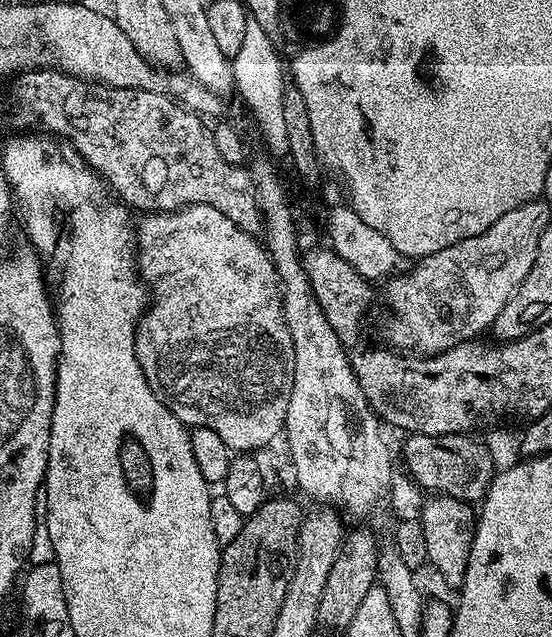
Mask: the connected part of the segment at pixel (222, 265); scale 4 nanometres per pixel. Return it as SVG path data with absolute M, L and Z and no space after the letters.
M206 204L183 206L180 210L148 212L141 218L144 219L138 222L134 230L134 245L139 277L150 291L150 305L136 326L138 364L142 364L142 372L154 396L158 396L158 400L162 400L162 404L166 404L166 408L170 408L170 412L174 412L174 416L178 416L178 420L185 426L214 428L214 432L226 440L228 449L233 452L257 452L263 446L270 445L275 438L281 437L286 408L290 404L290 388L294 384L294 344L290 340L290 328L286 328L280 284L270 256L253 235L238 228L232 220L226 220L218 208L210 208Z

